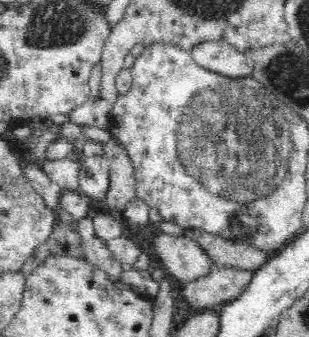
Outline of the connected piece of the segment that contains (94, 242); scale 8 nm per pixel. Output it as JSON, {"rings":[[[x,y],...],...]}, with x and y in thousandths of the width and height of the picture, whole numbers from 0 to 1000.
{"rings":[[[256,650],[246,671],[246,685],[265,709],[272,772],[327,801],[350,834],[388,837],[398,810],[398,801],[385,795],[388,780],[362,751],[350,748],[346,715],[307,697],[294,650]]]}

